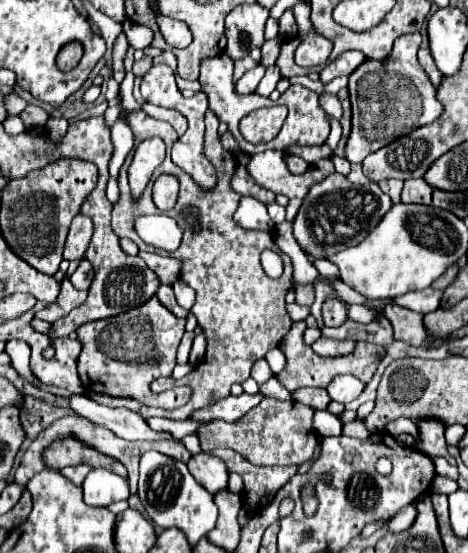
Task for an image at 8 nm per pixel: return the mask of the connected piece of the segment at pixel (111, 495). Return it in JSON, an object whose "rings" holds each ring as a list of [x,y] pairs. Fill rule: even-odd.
{"rings":[[[92,470],[84,484],[84,502],[88,506],[110,506],[118,500],[128,500],[128,482],[110,470]]]}

